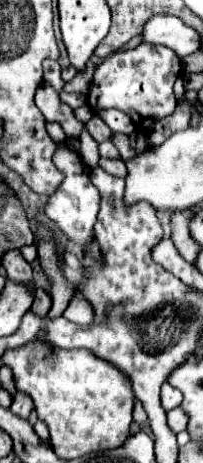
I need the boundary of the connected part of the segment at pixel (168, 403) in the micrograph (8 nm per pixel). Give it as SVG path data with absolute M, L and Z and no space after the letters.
M163 383L163 387L161 387L161 405L163 405L165 411L171 411L171 409L179 407L181 399L183 399L181 391L169 387L169 383Z

